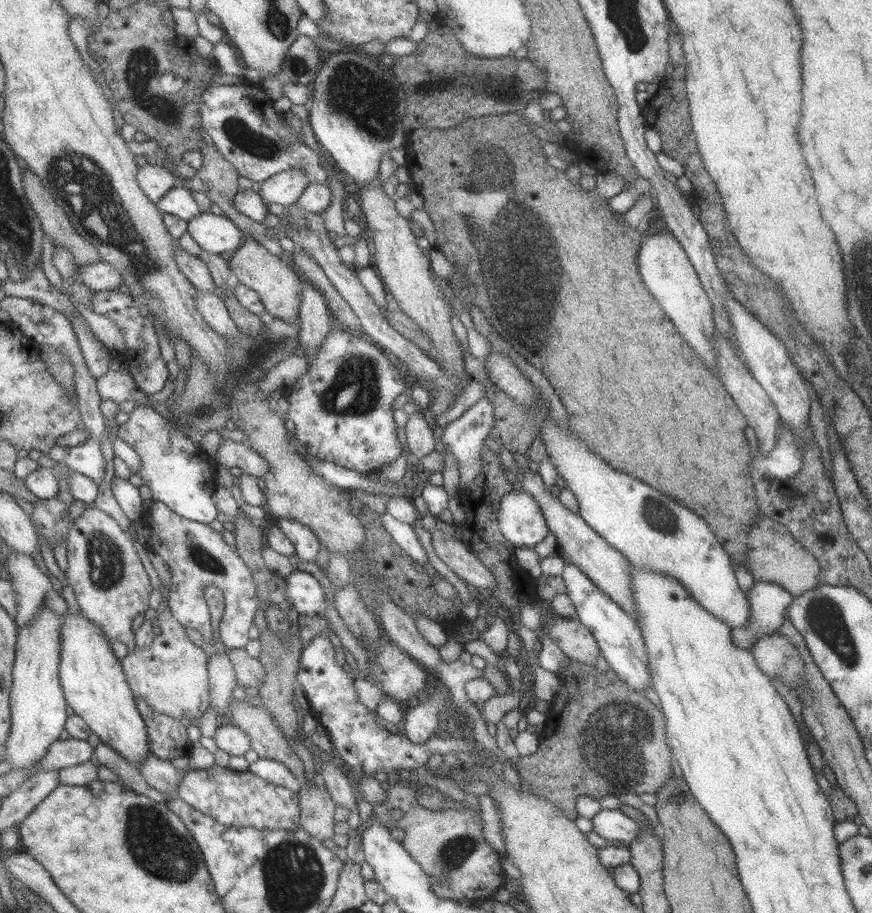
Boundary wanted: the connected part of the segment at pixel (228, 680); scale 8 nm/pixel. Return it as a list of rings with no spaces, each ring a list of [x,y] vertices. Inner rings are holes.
[[[213,654],[207,660],[208,693],[218,724],[228,709],[231,690],[238,686],[235,673],[226,654]]]

